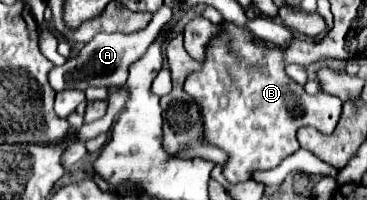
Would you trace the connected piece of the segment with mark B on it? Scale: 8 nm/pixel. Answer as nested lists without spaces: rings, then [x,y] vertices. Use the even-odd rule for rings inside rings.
[[[225,19],[221,23],[221,27],[223,27],[223,31],[209,41],[209,45],[205,49],[205,59],[201,61],[201,65],[245,65],[245,67],[201,67],[201,71],[189,73],[183,89],[199,105],[203,129],[205,129],[201,143],[215,145],[227,153],[227,163],[225,163],[225,171],[223,171],[227,183],[243,183],[243,181],[249,181],[255,171],[275,169],[285,157],[295,153],[299,149],[299,143],[295,137],[299,127],[311,125],[311,123],[321,123],[321,131],[331,133],[341,117],[343,101],[329,93],[317,93],[317,95],[305,93],[303,85],[295,83],[285,73],[285,59],[283,59],[281,47],[259,45],[257,43],[259,37],[253,31],[249,31],[247,27],[237,27]],[[223,77],[233,77],[233,79],[231,79],[231,83],[227,83]]]

